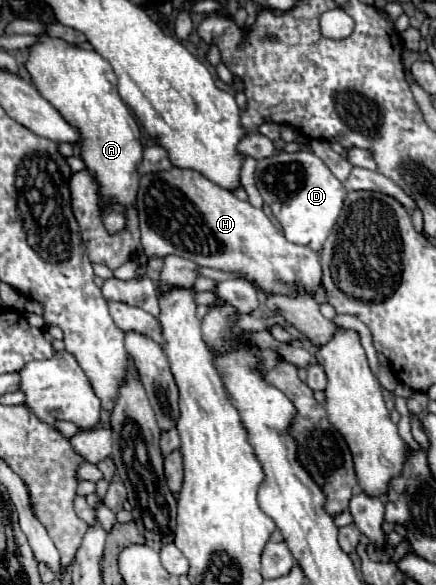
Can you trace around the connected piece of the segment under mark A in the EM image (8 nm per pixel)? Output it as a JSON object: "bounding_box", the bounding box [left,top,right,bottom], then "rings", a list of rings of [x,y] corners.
{"bounding_box":[25,33,143,233],"rings":[[[47,33],[37,35],[37,43],[29,47],[29,59],[25,63],[39,93],[81,133],[81,157],[89,171],[95,173],[101,195],[107,203],[107,215],[103,217],[107,231],[115,233],[125,227],[123,211],[135,203],[139,189],[137,165],[143,157],[139,139],[139,125],[129,113],[129,107],[117,93],[117,77],[97,51],[81,49],[59,37]]]}

